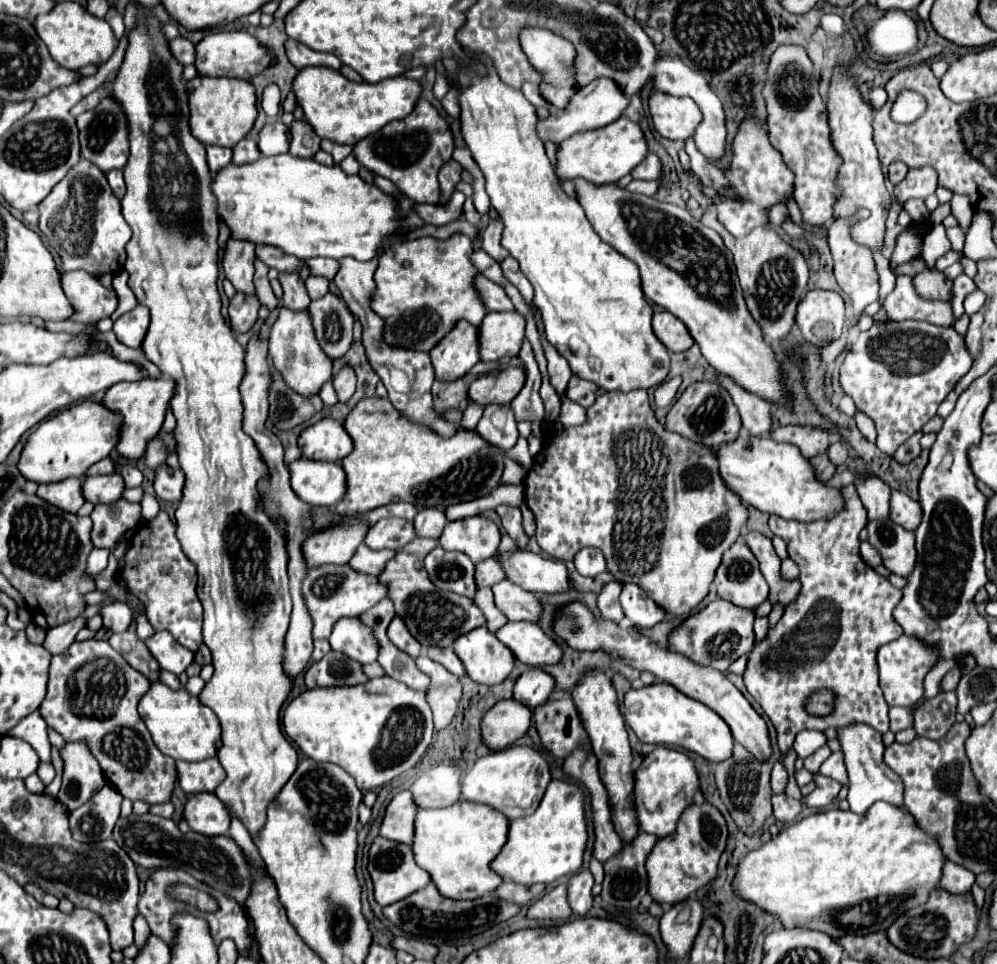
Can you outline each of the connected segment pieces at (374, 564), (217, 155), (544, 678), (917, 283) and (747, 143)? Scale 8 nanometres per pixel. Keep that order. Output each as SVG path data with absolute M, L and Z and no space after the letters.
M360 544L356 554L350 558L348 566L356 572L378 576L380 570L384 570L384 562L392 558L394 550L370 550L366 544Z
M206 146L208 152L208 168L212 174L216 174L216 170L220 170L222 166L230 164L232 158L232 150L230 148L222 148L222 146Z
M532 668L522 672L522 676L516 680L514 700L534 710L536 706L548 702L552 690L554 690L554 678L540 668Z
M928 270L914 276L914 288L916 288L916 294L924 300L940 300L940 302L954 300L952 280L948 280L938 270Z
M744 116L738 126L738 134L732 140L732 160L724 170L728 180L726 188L718 190L718 196L712 198L718 220L722 226L736 238L744 238L758 226L768 226L768 210L774 204L786 204L794 198L794 172L782 160L782 154L770 144L764 122L756 116Z

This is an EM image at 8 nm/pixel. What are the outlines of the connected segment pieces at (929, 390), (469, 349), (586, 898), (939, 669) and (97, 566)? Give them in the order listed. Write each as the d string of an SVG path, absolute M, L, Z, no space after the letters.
M888 320L882 326L872 326L870 330L860 332L858 340L852 344L850 352L846 354L840 366L840 386L854 400L856 408L868 418L872 418L878 430L876 446L884 454L892 456L900 444L904 444L936 414L942 400L948 396L954 384L970 370L970 366L972 356L964 346L964 338L952 326L942 328L918 320L906 320L906 322Z
M460 320L448 336L444 336L436 350L430 352L436 366L436 380L450 382L462 378L478 360L478 326L468 320Z
M582 870L570 878L566 890L568 890L568 904L574 914L586 916L588 910L592 908L592 892L590 892L592 884L594 880L590 870Z
M941 660L934 666L924 679L924 699L934 698L939 694L939 684L943 676L956 667L956 660Z
M92 550L90 556L88 556L86 574L94 576L94 574L102 572L108 566L108 556L110 556L110 550Z

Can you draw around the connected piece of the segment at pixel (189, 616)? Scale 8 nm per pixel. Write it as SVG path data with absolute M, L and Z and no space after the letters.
M160 510L154 520L148 520L130 540L130 546L124 554L124 558L118 562L118 572L116 572L128 586L128 590L144 604L146 616L156 632L168 630L182 646L188 650L196 652L202 644L202 602L196 594L196 566L186 558L182 552L182 546L176 538L176 524L170 520L166 510Z

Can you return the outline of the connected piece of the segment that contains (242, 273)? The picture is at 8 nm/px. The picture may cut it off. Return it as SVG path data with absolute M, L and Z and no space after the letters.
M228 240L226 252L224 252L224 272L226 278L234 284L238 292L244 292L248 296L254 296L254 246L248 246L248 242L232 242Z

